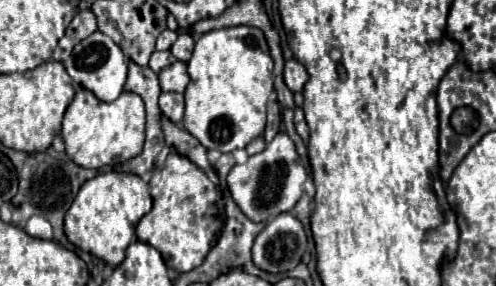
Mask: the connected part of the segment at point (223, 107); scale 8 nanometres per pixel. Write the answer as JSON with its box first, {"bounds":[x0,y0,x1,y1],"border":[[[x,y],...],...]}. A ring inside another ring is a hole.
{"bounds":[182,26,274,152],"border":[[[234,26],[234,28],[220,28],[202,34],[196,40],[194,54],[188,60],[188,74],[190,84],[186,86],[186,112],[182,126],[200,140],[202,146],[208,150],[218,152],[234,152],[238,148],[246,148],[254,138],[264,132],[266,126],[266,104],[274,92],[272,80],[272,56],[264,38],[264,32],[252,26]]]}

